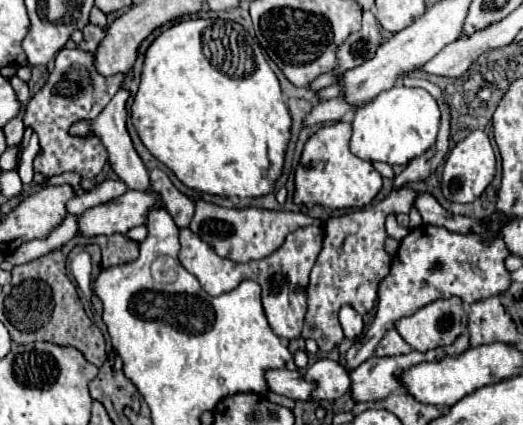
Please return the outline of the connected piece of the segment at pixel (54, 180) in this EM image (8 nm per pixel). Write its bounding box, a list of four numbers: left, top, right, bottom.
[45,172,81,194]

